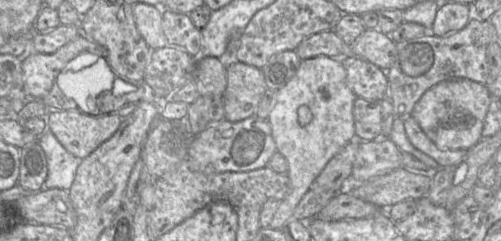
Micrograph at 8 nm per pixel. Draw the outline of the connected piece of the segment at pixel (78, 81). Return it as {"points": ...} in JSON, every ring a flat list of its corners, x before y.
{"points":[[105,57,79,71,62,71,56,78,64,95,75,101,79,111,98,115,98,96,113,87,114,74]]}

